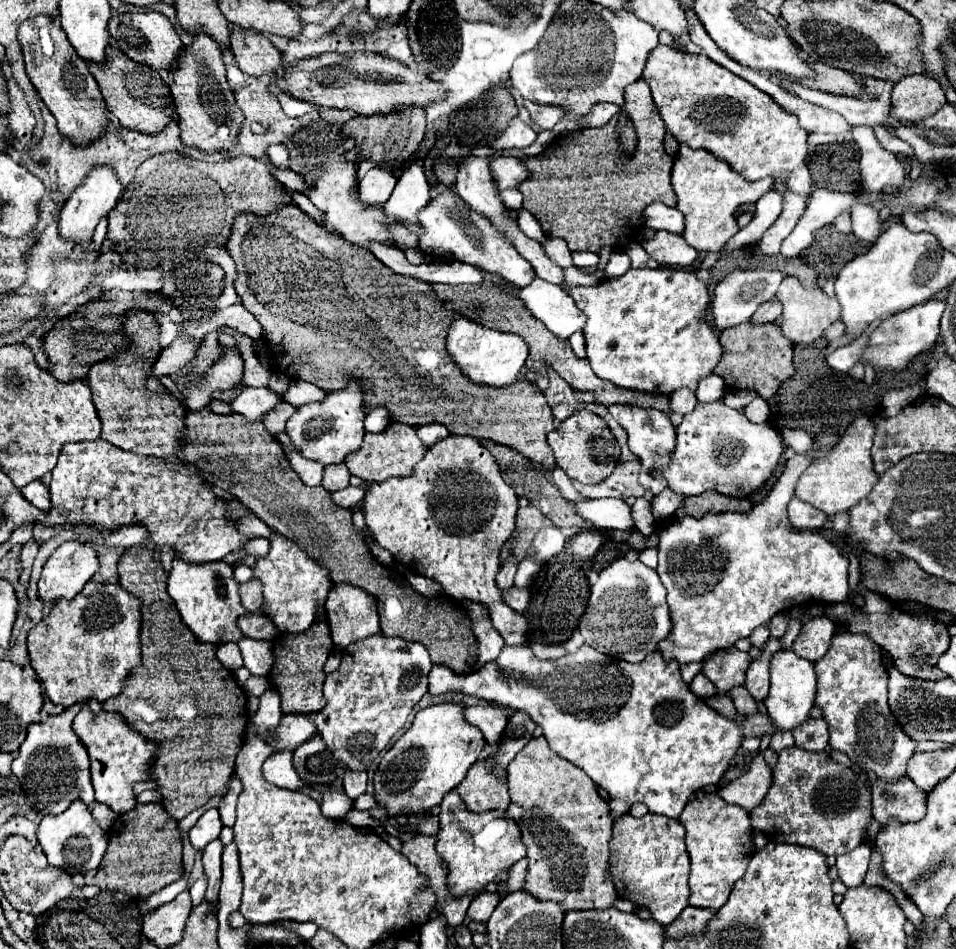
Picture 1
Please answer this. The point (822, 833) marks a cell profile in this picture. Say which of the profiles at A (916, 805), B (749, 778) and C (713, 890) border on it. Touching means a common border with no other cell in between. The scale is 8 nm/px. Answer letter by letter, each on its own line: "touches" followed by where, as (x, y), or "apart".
A: touches (871, 802)
B: touches (766, 793)
C: touches (751, 822)

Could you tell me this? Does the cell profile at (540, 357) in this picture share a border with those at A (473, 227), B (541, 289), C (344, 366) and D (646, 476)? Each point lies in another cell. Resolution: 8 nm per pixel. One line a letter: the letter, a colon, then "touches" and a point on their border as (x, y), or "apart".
A: touches (497, 275)
B: touches (538, 319)
C: touches (442, 301)
D: touches (639, 407)

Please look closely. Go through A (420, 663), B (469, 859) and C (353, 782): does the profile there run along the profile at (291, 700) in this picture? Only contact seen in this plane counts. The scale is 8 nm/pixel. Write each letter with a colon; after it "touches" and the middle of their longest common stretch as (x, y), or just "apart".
A: touches (323, 694)
B: apart
C: apart

